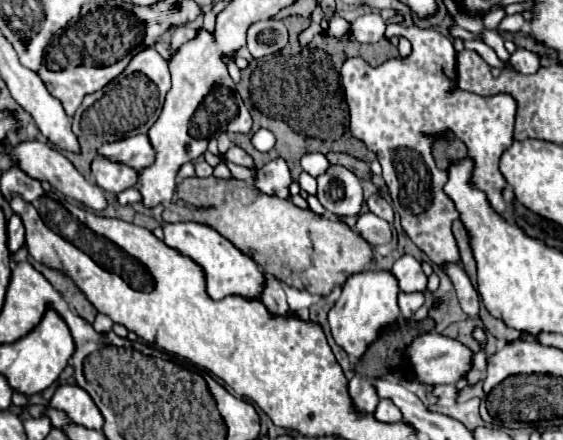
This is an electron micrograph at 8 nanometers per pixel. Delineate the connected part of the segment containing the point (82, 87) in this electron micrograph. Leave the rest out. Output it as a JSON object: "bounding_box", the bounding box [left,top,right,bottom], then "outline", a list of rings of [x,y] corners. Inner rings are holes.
{"bounding_box":[39,54,127,118],"outline":[[[127,54],[121,60],[113,62],[111,66],[67,66],[67,70],[49,70],[45,62],[42,63],[39,76],[43,78],[47,90],[63,104],[69,118],[73,118],[75,110],[83,102],[85,94],[93,94],[109,84],[115,76],[119,76],[127,62]]]}

